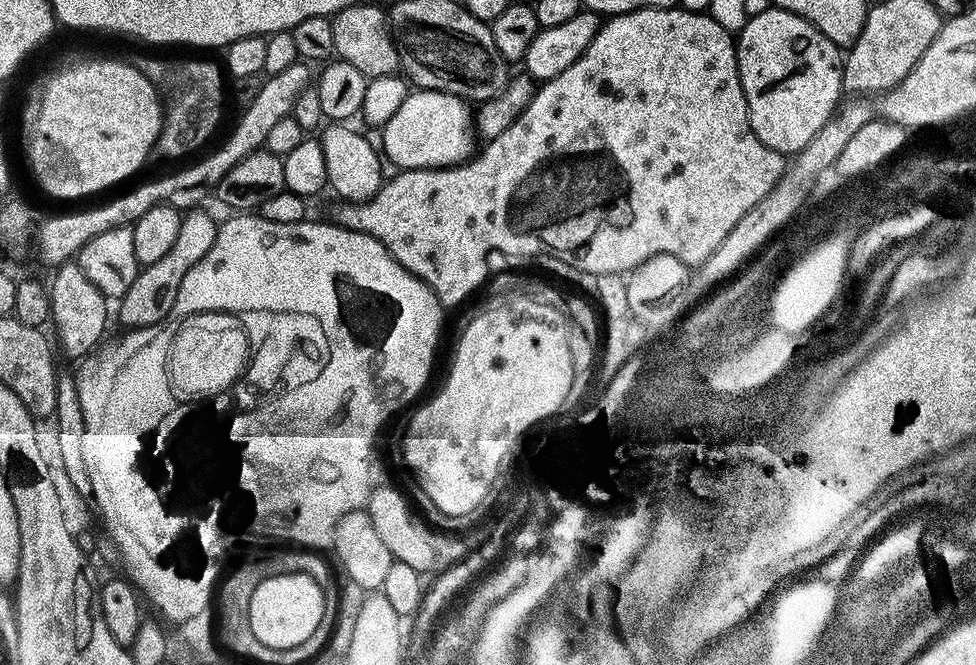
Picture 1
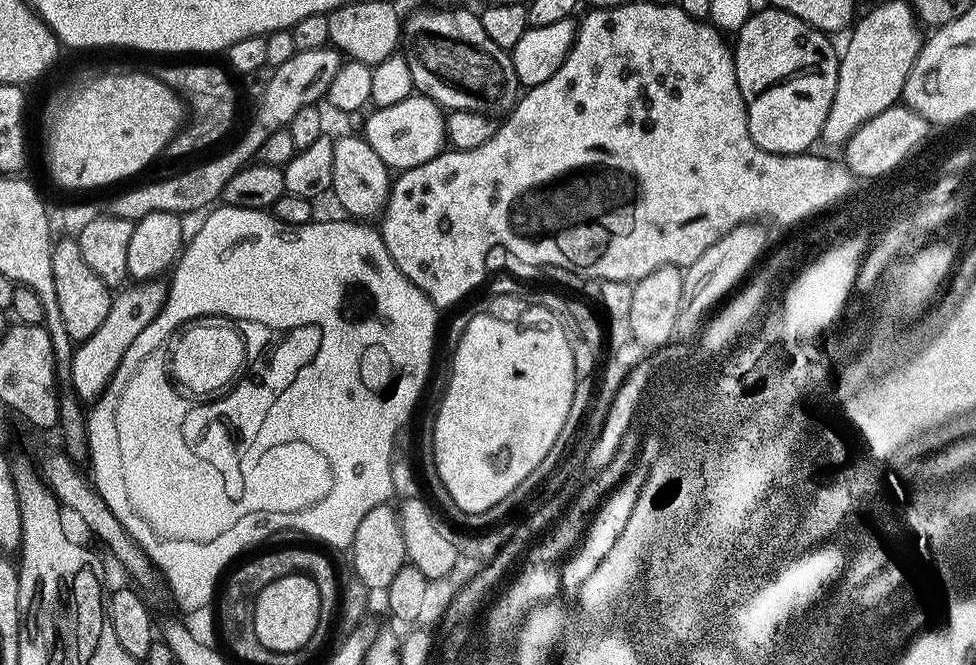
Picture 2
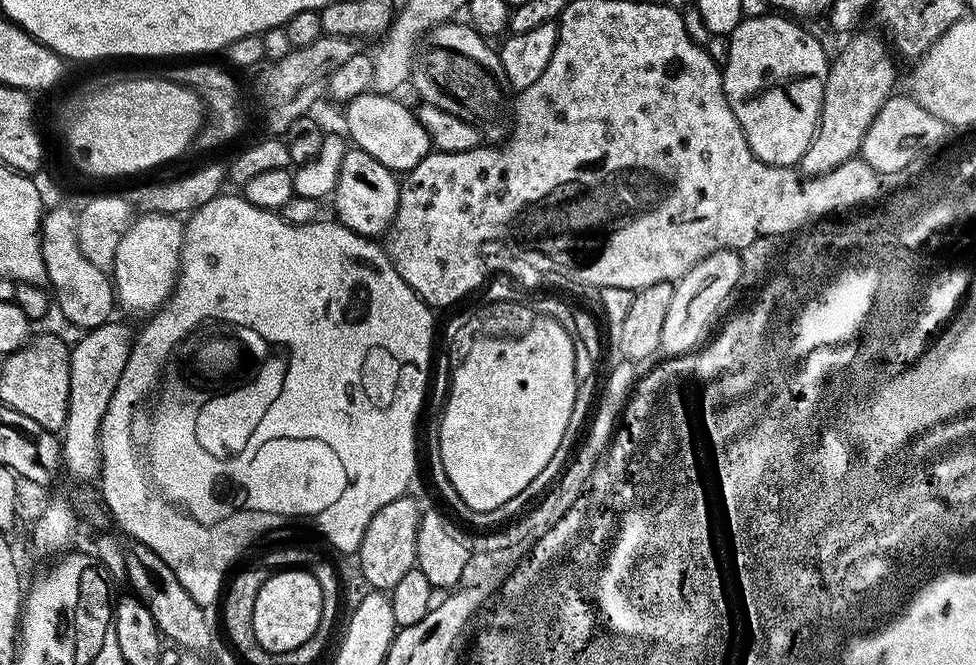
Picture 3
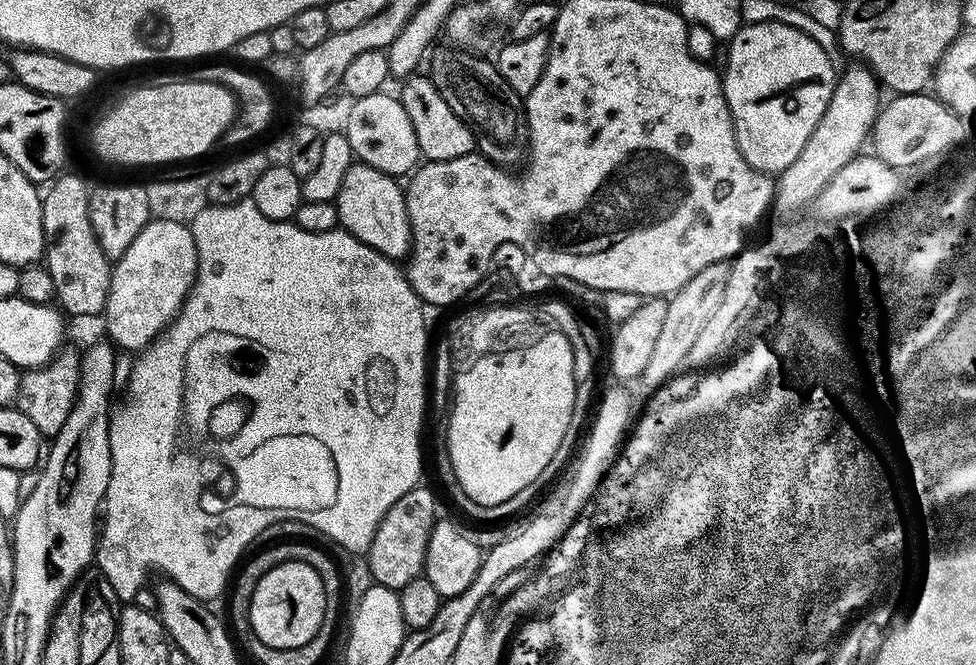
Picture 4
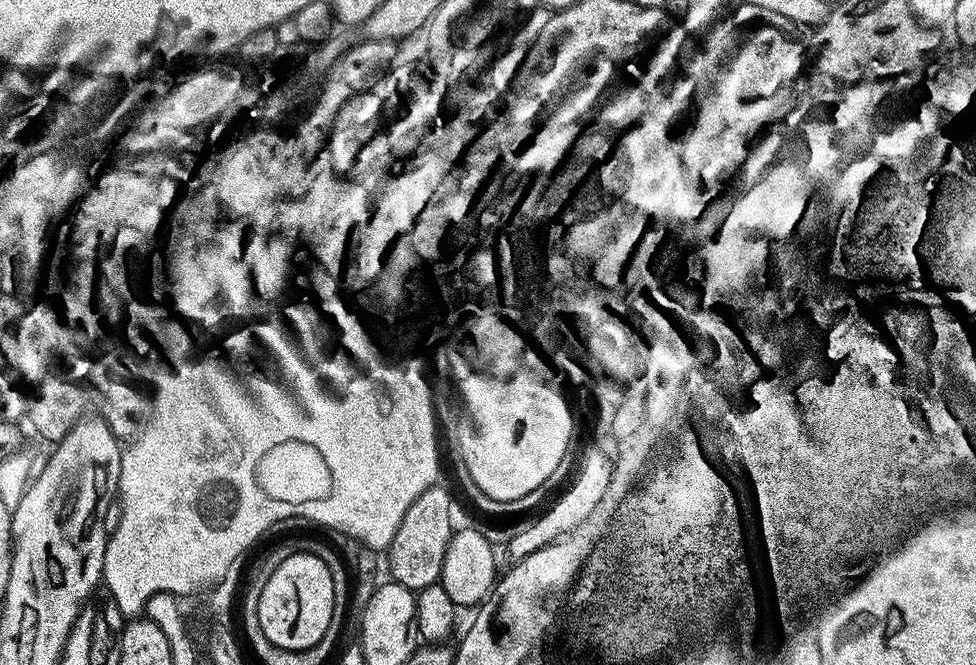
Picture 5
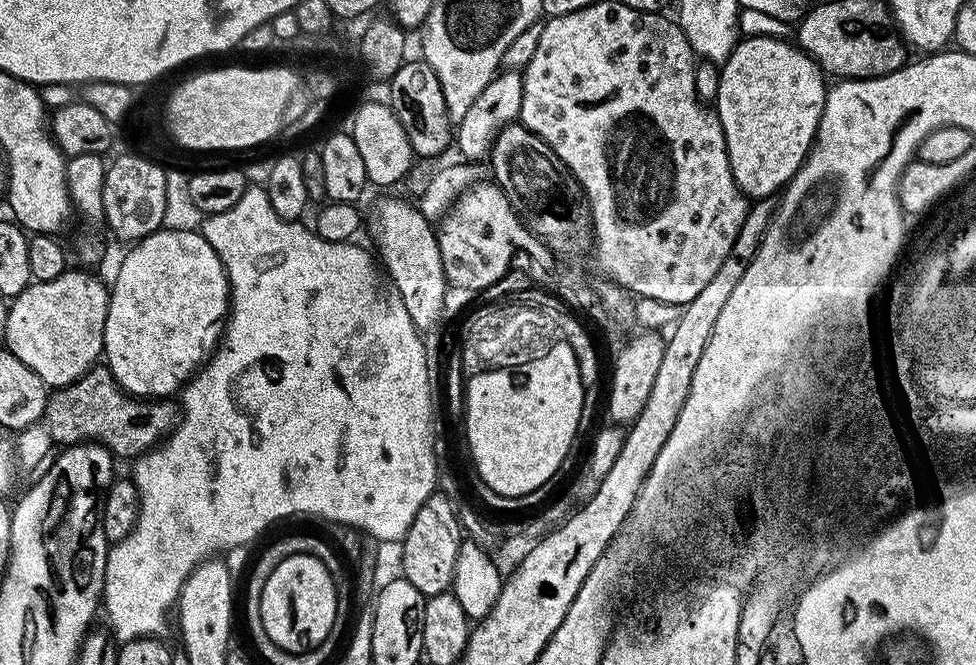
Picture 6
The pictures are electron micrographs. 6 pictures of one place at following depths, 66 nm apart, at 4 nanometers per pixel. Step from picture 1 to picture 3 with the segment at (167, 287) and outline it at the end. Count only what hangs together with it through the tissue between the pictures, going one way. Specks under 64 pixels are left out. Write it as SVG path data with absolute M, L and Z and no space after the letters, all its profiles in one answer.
M113 318L107 324L87 329L77 344L70 348L70 390L68 391L68 416L62 429L62 468L76 480L95 481L100 474L100 423L106 414L106 406L110 406L110 398L114 398L114 390L118 386L118 378L122 370L126 370L126 358L130 358L133 329L119 324Z

